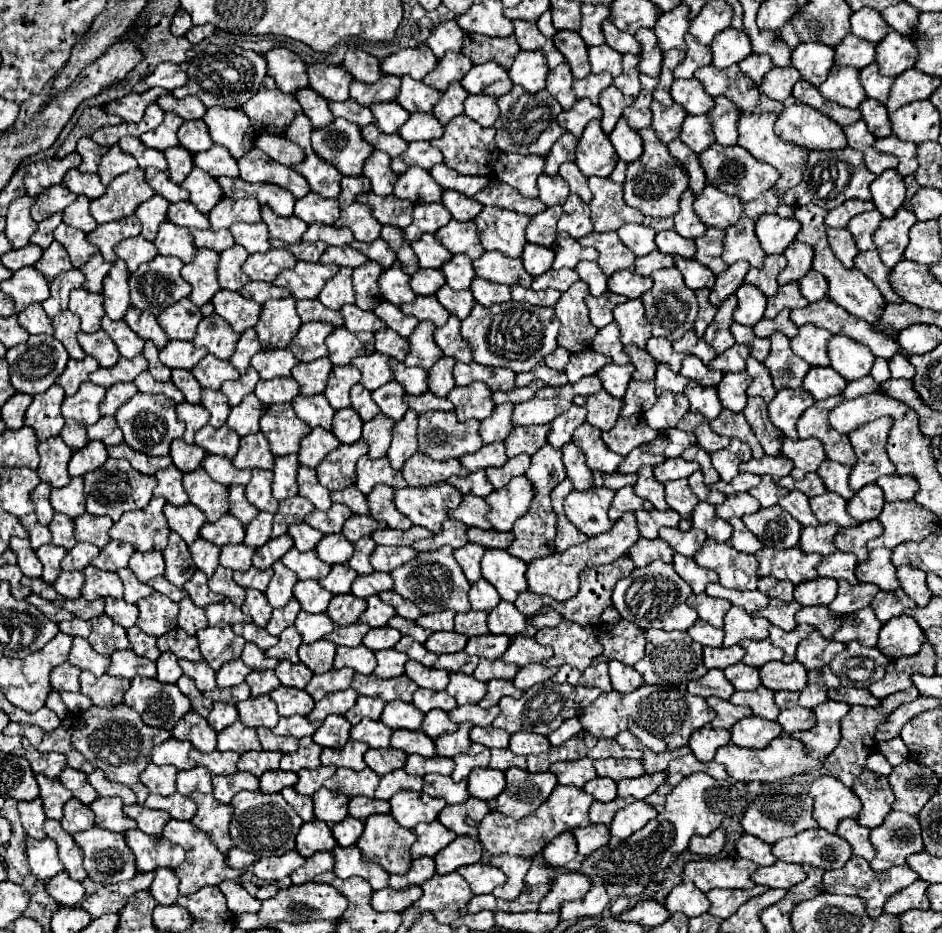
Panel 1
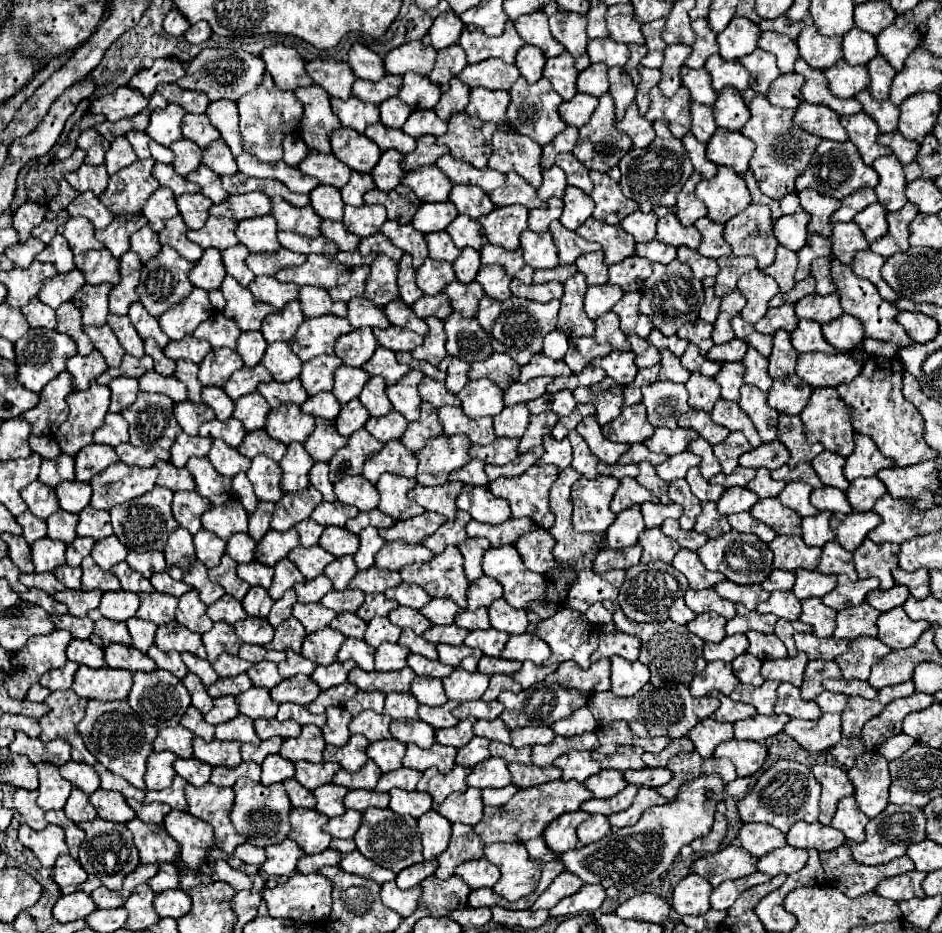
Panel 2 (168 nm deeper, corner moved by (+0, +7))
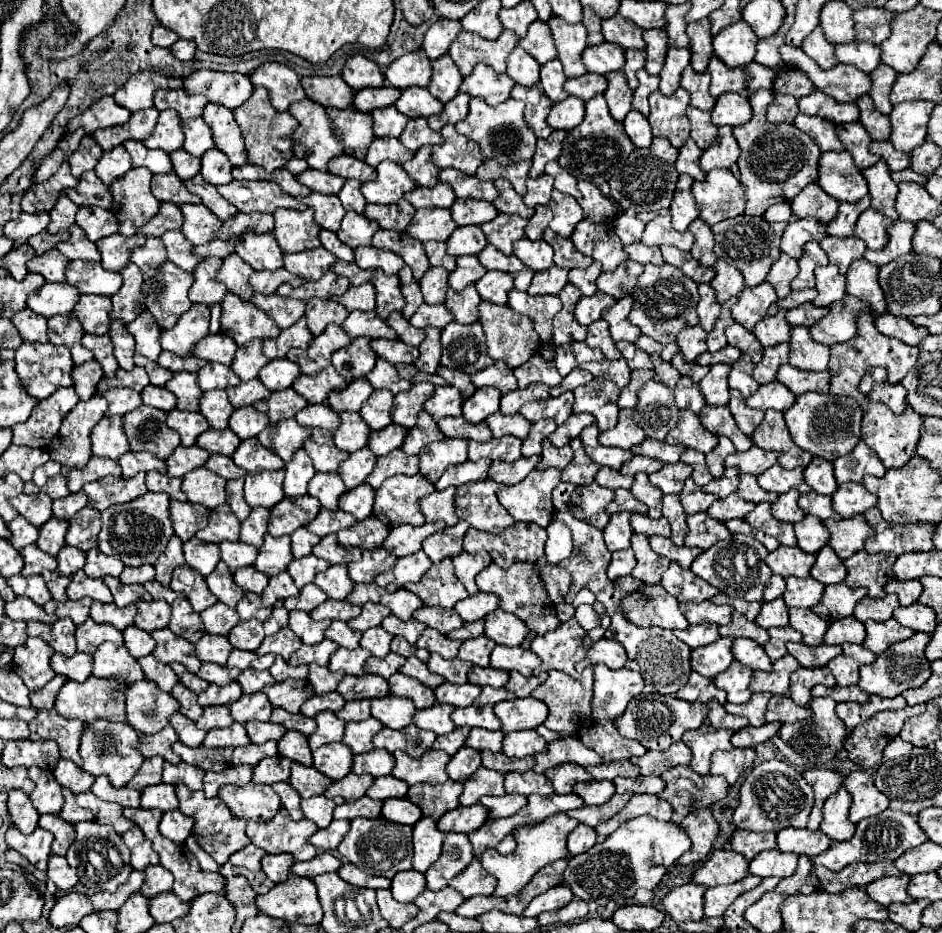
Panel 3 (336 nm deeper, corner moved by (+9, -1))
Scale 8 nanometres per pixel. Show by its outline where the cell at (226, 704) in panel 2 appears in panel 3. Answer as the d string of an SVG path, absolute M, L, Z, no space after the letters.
M218 705L218 707L206 707L202 717L196 721L196 725L202 731L210 731L210 729L222 729L232 725L234 719L230 717L230 711L226 705Z

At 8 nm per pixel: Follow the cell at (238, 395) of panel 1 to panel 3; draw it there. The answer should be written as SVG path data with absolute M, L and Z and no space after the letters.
M252 379L248 383L240 383L232 389L226 389L230 403L238 409L238 407L246 407L246 405L254 405L260 399L266 399L270 395L270 391L262 385L260 379Z

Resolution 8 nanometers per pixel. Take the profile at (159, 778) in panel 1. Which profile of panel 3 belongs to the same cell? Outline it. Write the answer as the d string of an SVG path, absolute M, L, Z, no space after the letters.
M156 755L156 757L144 759L142 767L134 775L134 779L128 783L128 787L142 791L148 785L158 785L162 781L162 765L164 765L164 757L158 757Z

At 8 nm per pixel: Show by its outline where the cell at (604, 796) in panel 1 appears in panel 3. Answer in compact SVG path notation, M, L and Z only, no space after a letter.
M612 781L576 783L574 793L580 795L586 805L604 805L614 795L614 783Z

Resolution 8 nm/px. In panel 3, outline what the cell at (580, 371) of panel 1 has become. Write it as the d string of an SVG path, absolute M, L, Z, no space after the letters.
M568 343L556 347L556 369L562 377L566 377L574 367L580 367L586 361L602 361L604 353L598 349L590 349L586 343Z

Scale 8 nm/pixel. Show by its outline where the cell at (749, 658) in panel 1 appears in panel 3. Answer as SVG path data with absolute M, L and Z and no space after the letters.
M734 639L732 653L734 653L736 661L740 661L742 665L746 665L750 669L760 669L760 671L772 669L772 661L766 655L764 647L752 639Z

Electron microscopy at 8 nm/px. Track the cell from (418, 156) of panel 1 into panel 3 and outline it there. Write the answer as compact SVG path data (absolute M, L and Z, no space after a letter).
M424 145L420 147L414 157L410 161L406 161L402 167L406 169L406 173L422 187L432 187L436 183L436 173L440 169L436 169L436 165L432 163L432 147L430 145Z

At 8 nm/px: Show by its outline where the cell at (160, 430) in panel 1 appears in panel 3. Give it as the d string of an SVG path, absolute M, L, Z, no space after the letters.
M140 405L122 417L122 425L130 443L130 451L148 451L164 459L176 445L180 445L178 433L168 429L166 413L160 409Z

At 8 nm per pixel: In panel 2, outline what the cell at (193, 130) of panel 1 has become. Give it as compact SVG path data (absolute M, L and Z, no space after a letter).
M187 113L183 117L183 137L189 141L195 141L201 149L205 149L211 141L219 139L217 129L211 125L207 115L193 115Z

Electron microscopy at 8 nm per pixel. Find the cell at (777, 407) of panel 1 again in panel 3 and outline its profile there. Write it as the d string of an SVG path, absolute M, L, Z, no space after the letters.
M772 381L772 383L766 383L766 385L760 385L760 389L746 399L746 405L752 407L752 409L762 409L762 411L768 411L768 409L774 409L774 411L788 411L792 405L794 405L796 397L794 393L780 385L778 381Z

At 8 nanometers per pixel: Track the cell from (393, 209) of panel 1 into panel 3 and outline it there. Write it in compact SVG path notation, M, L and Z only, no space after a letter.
M400 199L392 205L366 205L364 215L372 221L376 221L382 229L394 229L394 231L404 231L408 227L408 223L414 217L414 207L406 201Z

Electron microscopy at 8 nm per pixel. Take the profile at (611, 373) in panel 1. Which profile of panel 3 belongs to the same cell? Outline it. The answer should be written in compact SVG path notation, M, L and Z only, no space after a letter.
M602 359L600 363L582 363L580 367L590 371L594 377L604 377L604 379L616 383L620 389L624 385L628 385L628 381L630 381L630 369L624 359L616 359L616 361Z

